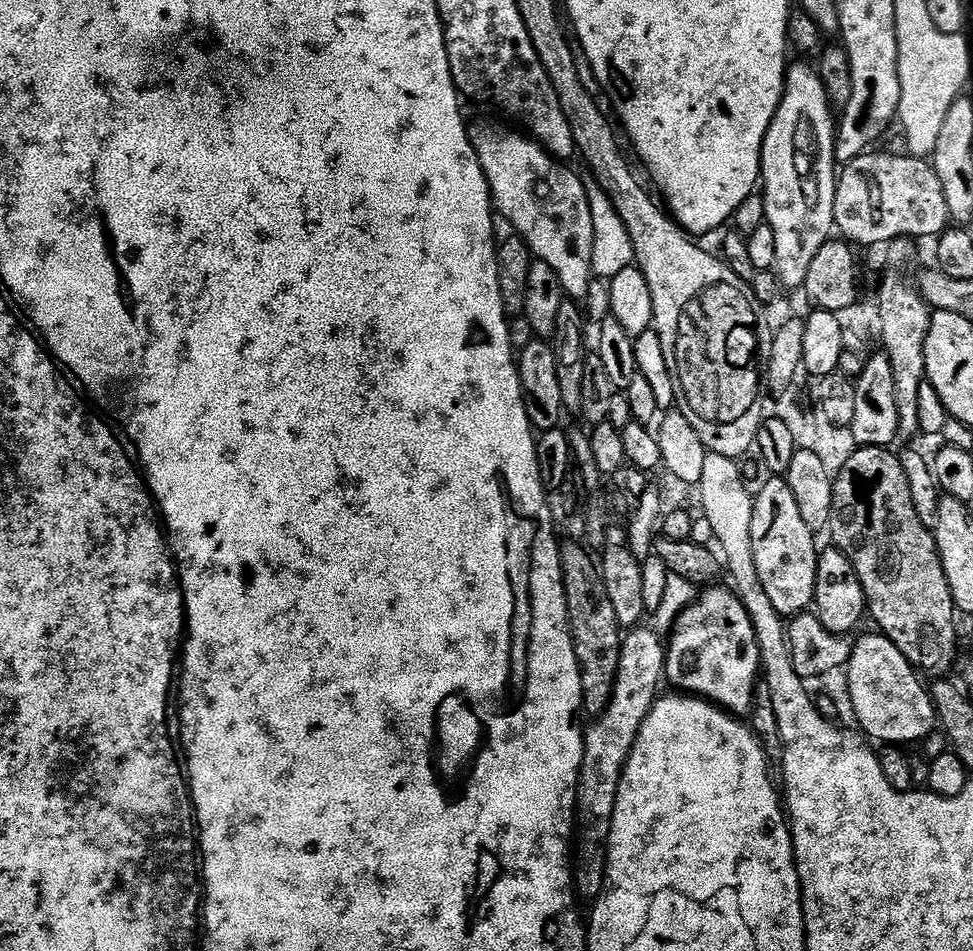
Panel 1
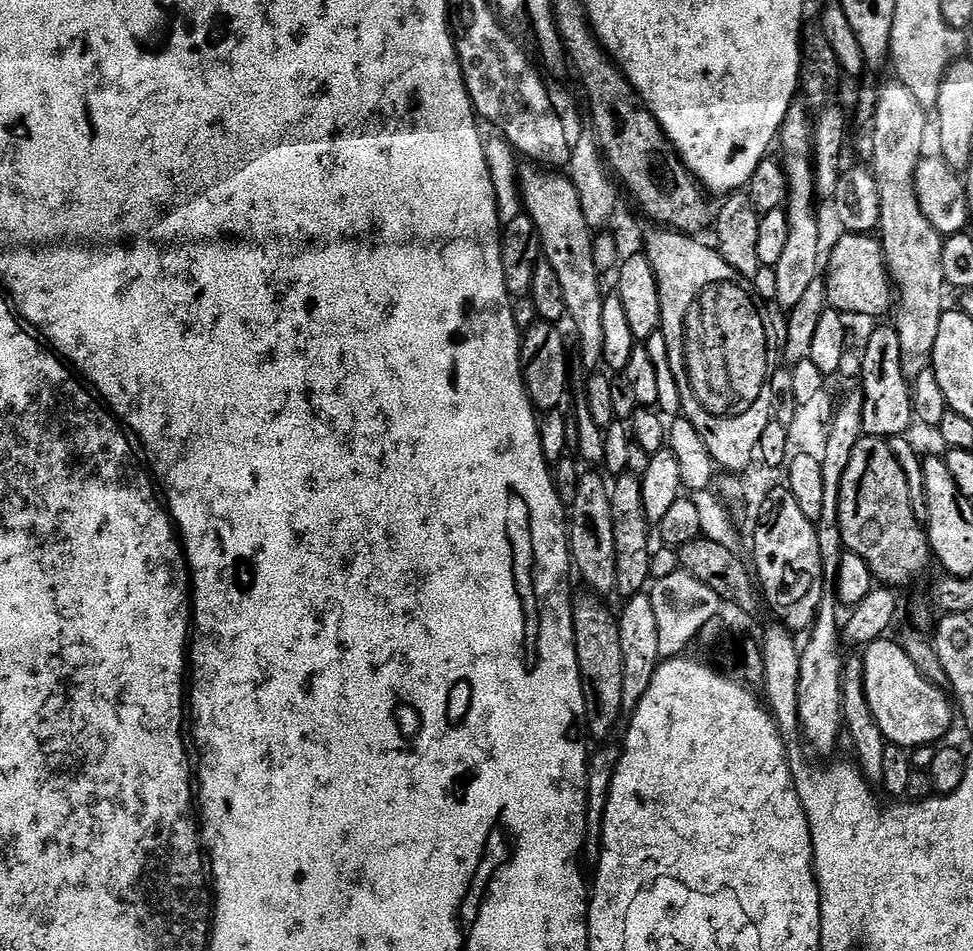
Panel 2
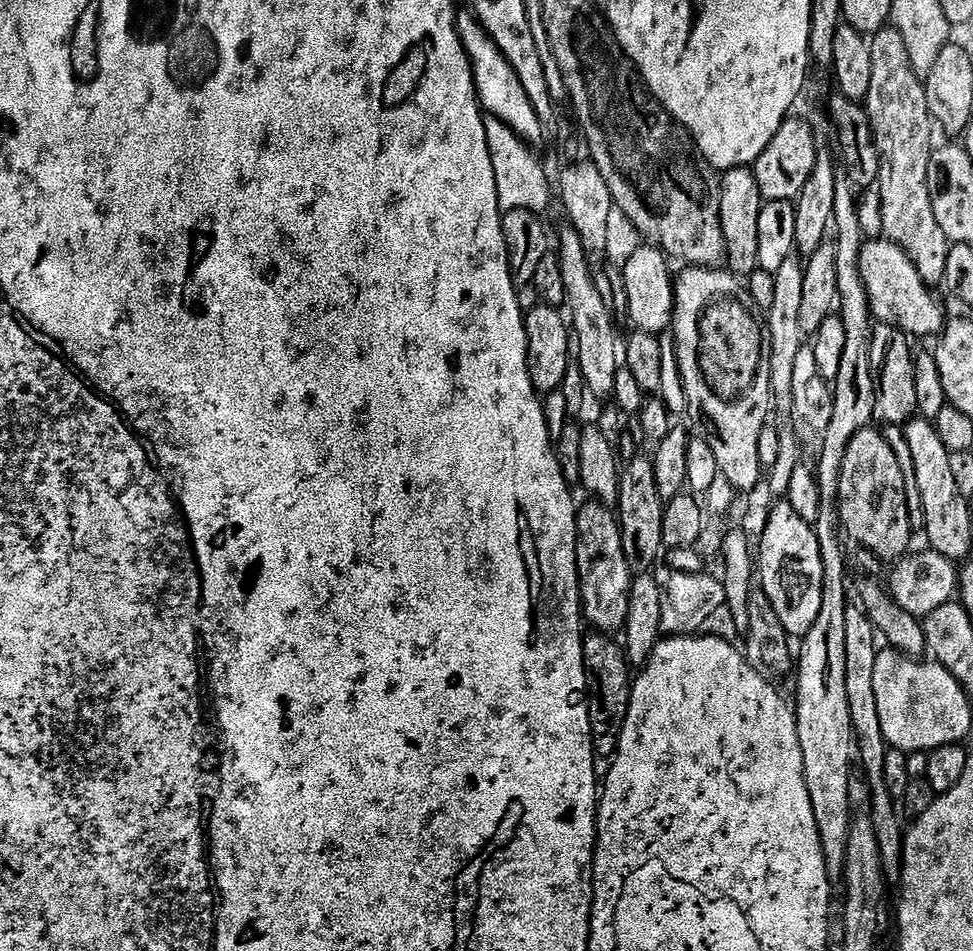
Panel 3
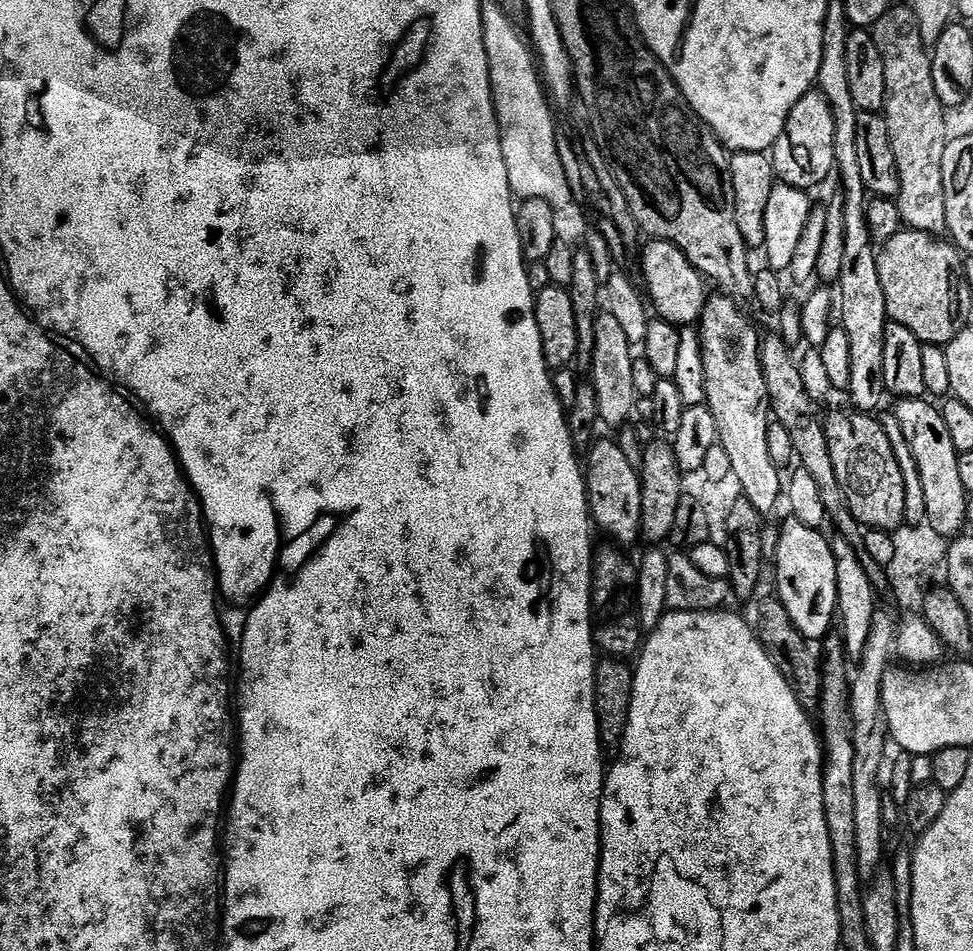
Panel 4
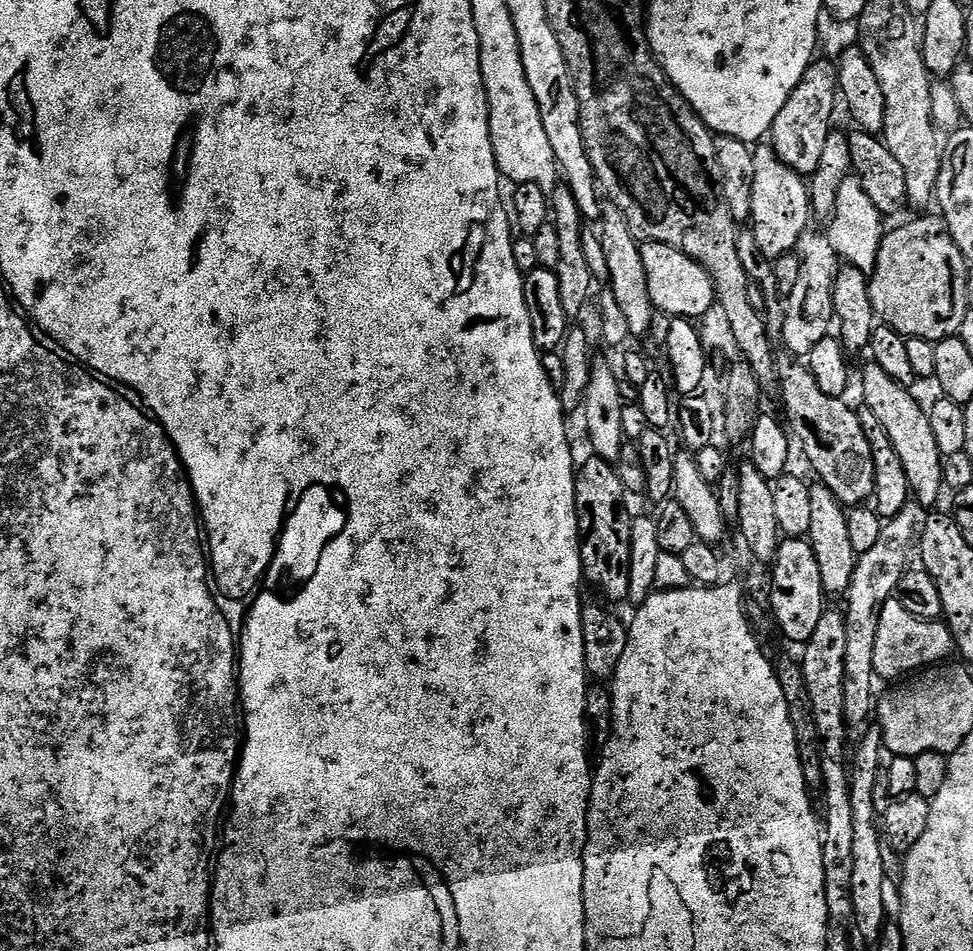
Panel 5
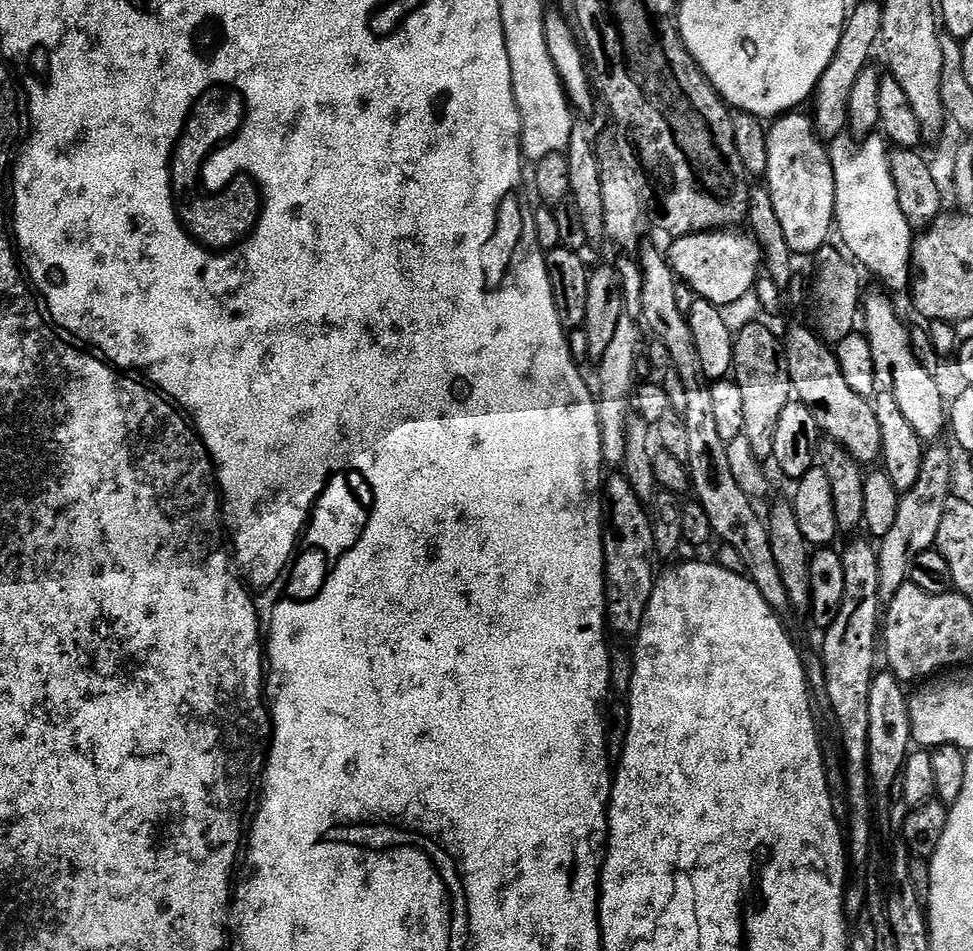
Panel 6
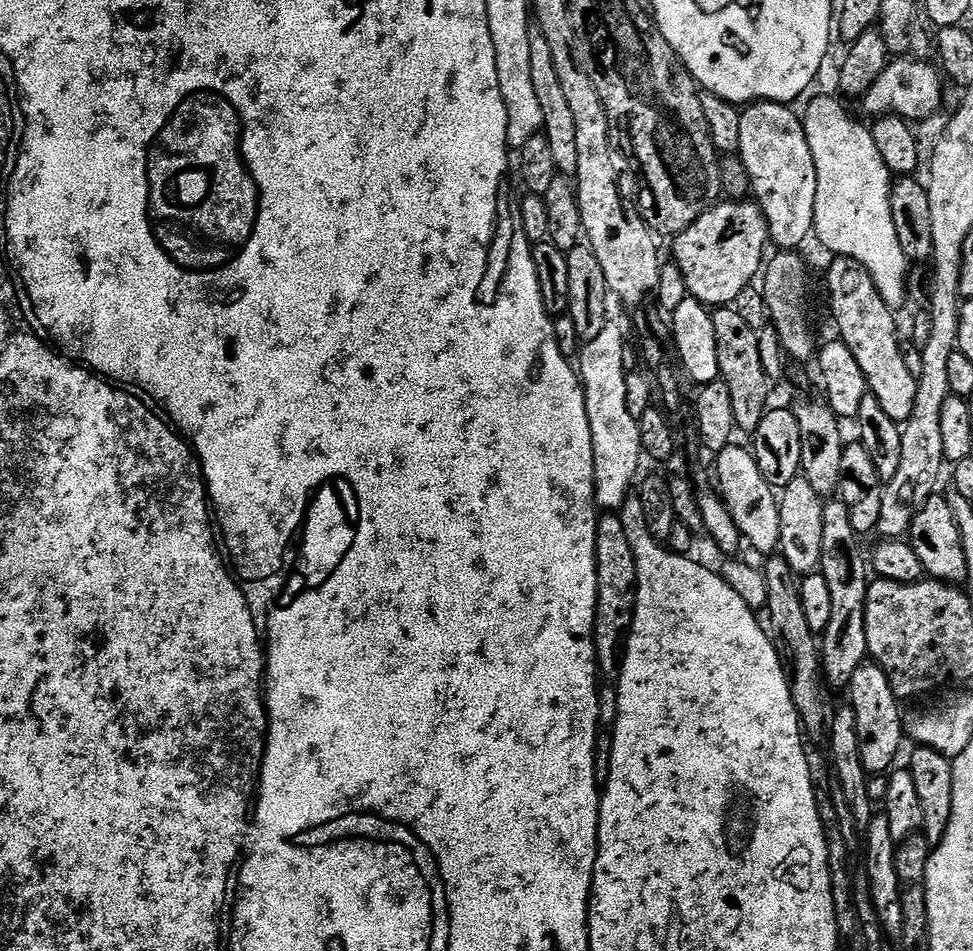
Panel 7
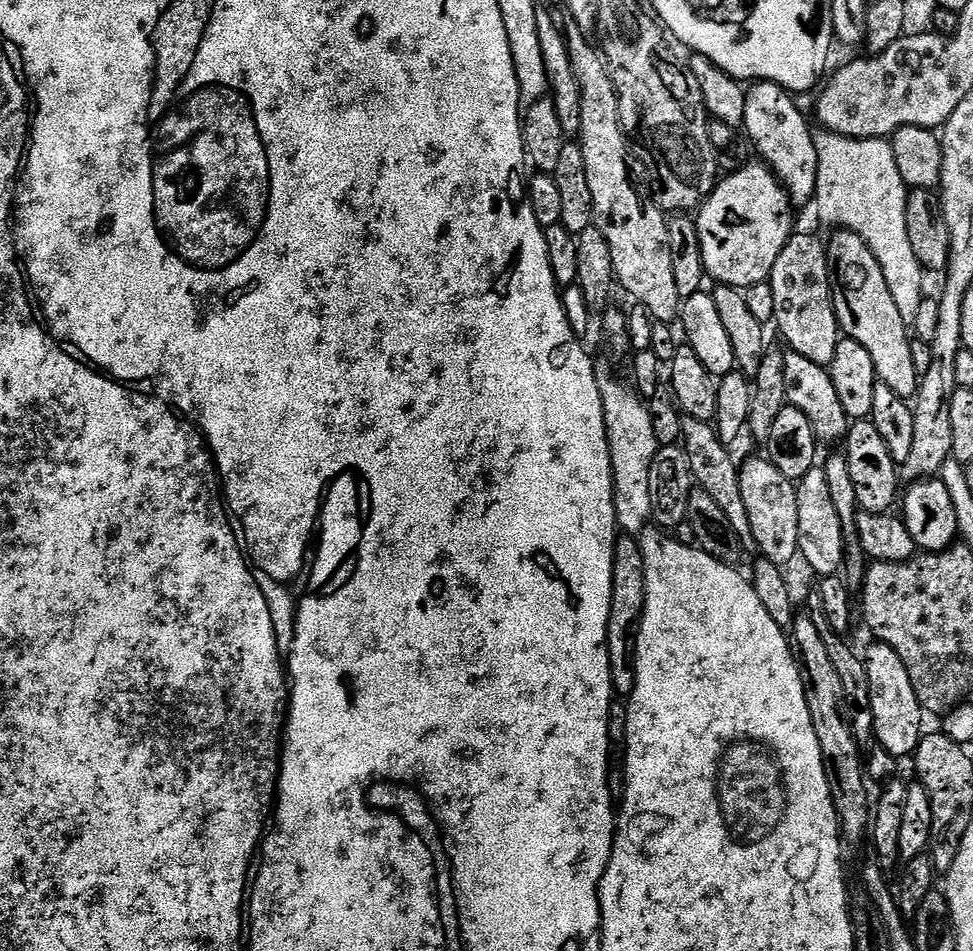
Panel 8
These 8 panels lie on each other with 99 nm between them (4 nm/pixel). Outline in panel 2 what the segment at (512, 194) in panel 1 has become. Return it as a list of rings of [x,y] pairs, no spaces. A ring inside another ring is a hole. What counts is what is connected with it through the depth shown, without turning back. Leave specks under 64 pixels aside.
[[[536,166],[519,169],[519,190],[523,211],[534,222],[540,235],[543,259],[554,266],[558,282],[562,282],[562,294],[566,294],[567,319],[572,320],[580,335],[580,360],[588,370],[596,370],[604,364],[602,310],[605,297],[599,290],[600,272],[592,257],[594,229],[582,214],[578,192],[567,175],[556,170],[541,170]]]

